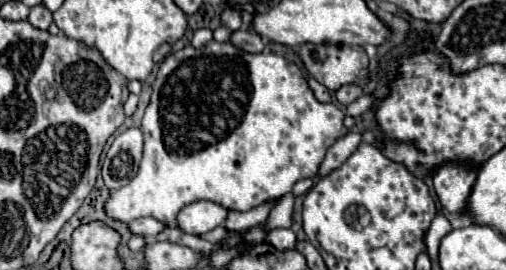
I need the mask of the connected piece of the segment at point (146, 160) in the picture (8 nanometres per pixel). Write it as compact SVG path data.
M209 41L201 49L185 47L177 53L167 55L165 61L159 67L157 79L153 83L153 95L151 95L151 101L149 101L149 107L145 111L143 125L141 125L141 131L143 131L143 137L145 137L145 149L143 149L143 161L139 165L139 173L125 187L111 193L109 201L105 203L105 211L113 219L119 219L119 221L125 221L125 223L131 223L137 217L149 215L149 217L155 217L155 219L163 221L167 227L177 227L175 217L177 217L179 209L183 205L193 203L193 201L207 199L207 201L223 205L225 209L235 209L235 211L247 211L247 209L253 209L261 203L275 201L275 199L291 193L291 189L297 181L313 179L317 175L317 169L319 169L327 149L347 133L347 127L343 125L343 119L345 119L345 113L341 109L337 109L333 103L321 103L321 101L315 99L315 95L309 89L301 69L295 63L289 63L281 55L275 55L275 53L253 55L253 53L237 49L233 43L219 43L219 41Z

